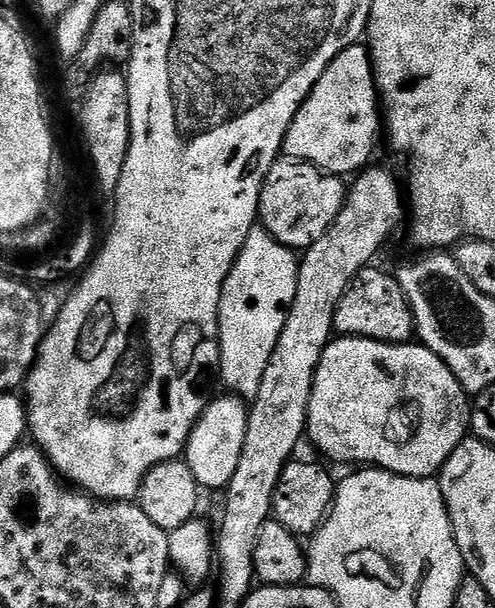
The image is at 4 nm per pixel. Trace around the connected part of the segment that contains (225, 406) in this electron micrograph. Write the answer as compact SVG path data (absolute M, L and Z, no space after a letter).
M225 394L222 400L217 400L214 404L212 401L206 407L204 414L198 418L185 446L183 460L188 464L191 474L202 489L224 490L229 487L231 478L235 474L235 466L239 466L239 458L243 454L248 421L246 401L232 394Z

